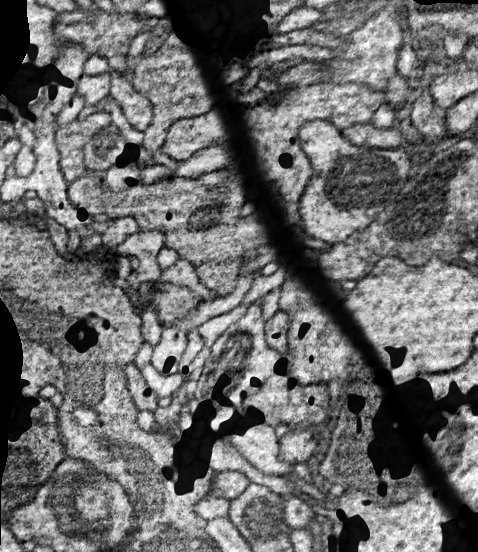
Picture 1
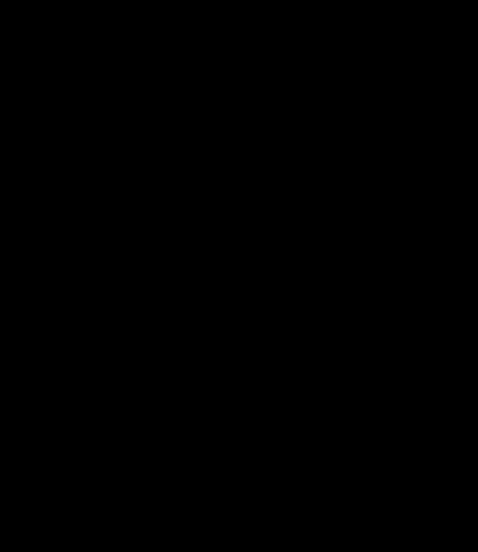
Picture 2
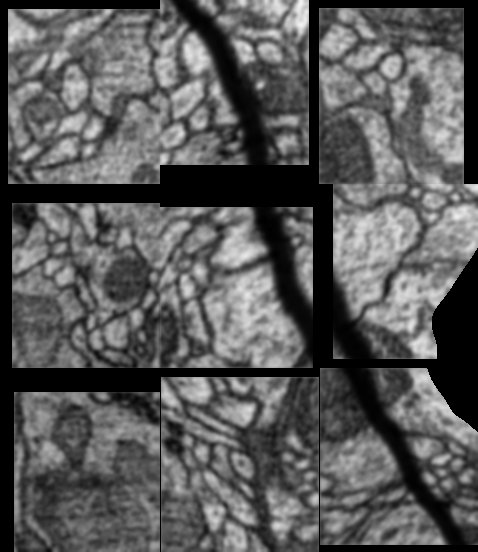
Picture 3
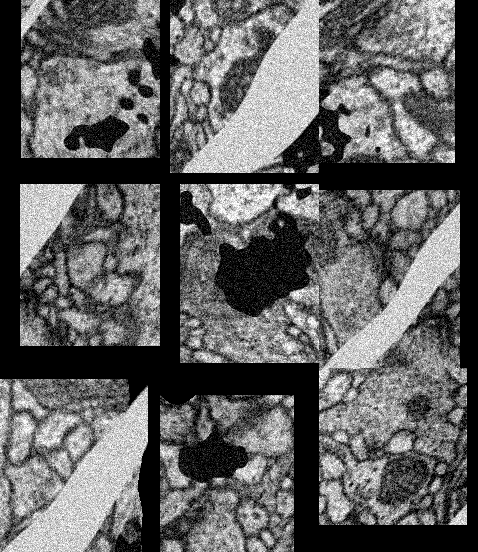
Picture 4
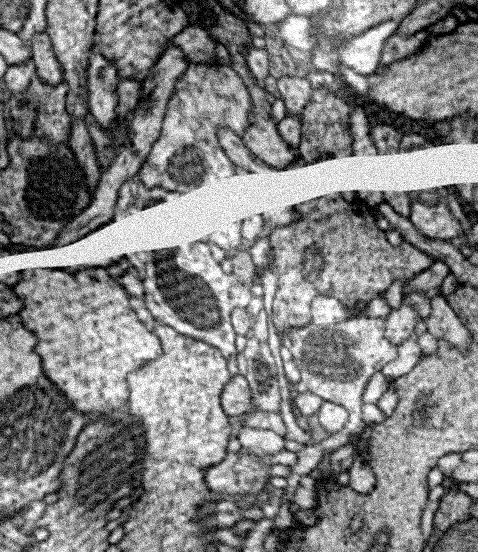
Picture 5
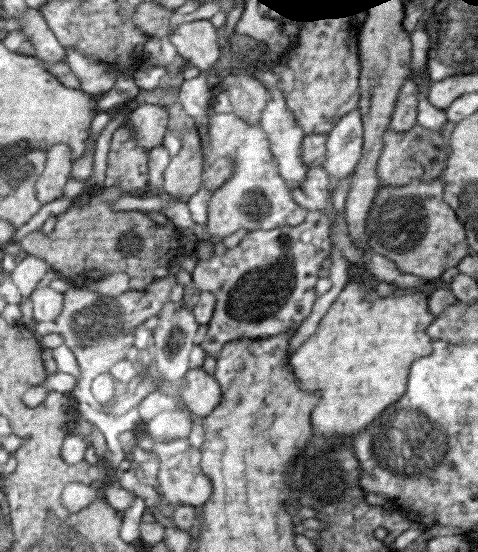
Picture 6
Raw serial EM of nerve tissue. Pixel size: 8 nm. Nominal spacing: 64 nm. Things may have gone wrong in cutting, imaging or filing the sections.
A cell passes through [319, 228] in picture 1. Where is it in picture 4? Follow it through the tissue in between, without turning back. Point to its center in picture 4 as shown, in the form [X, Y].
[425, 123]

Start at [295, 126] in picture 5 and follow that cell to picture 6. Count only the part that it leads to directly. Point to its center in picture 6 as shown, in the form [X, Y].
[159, 157]

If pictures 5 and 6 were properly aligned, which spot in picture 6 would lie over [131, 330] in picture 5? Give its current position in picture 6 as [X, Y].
[324, 339]

